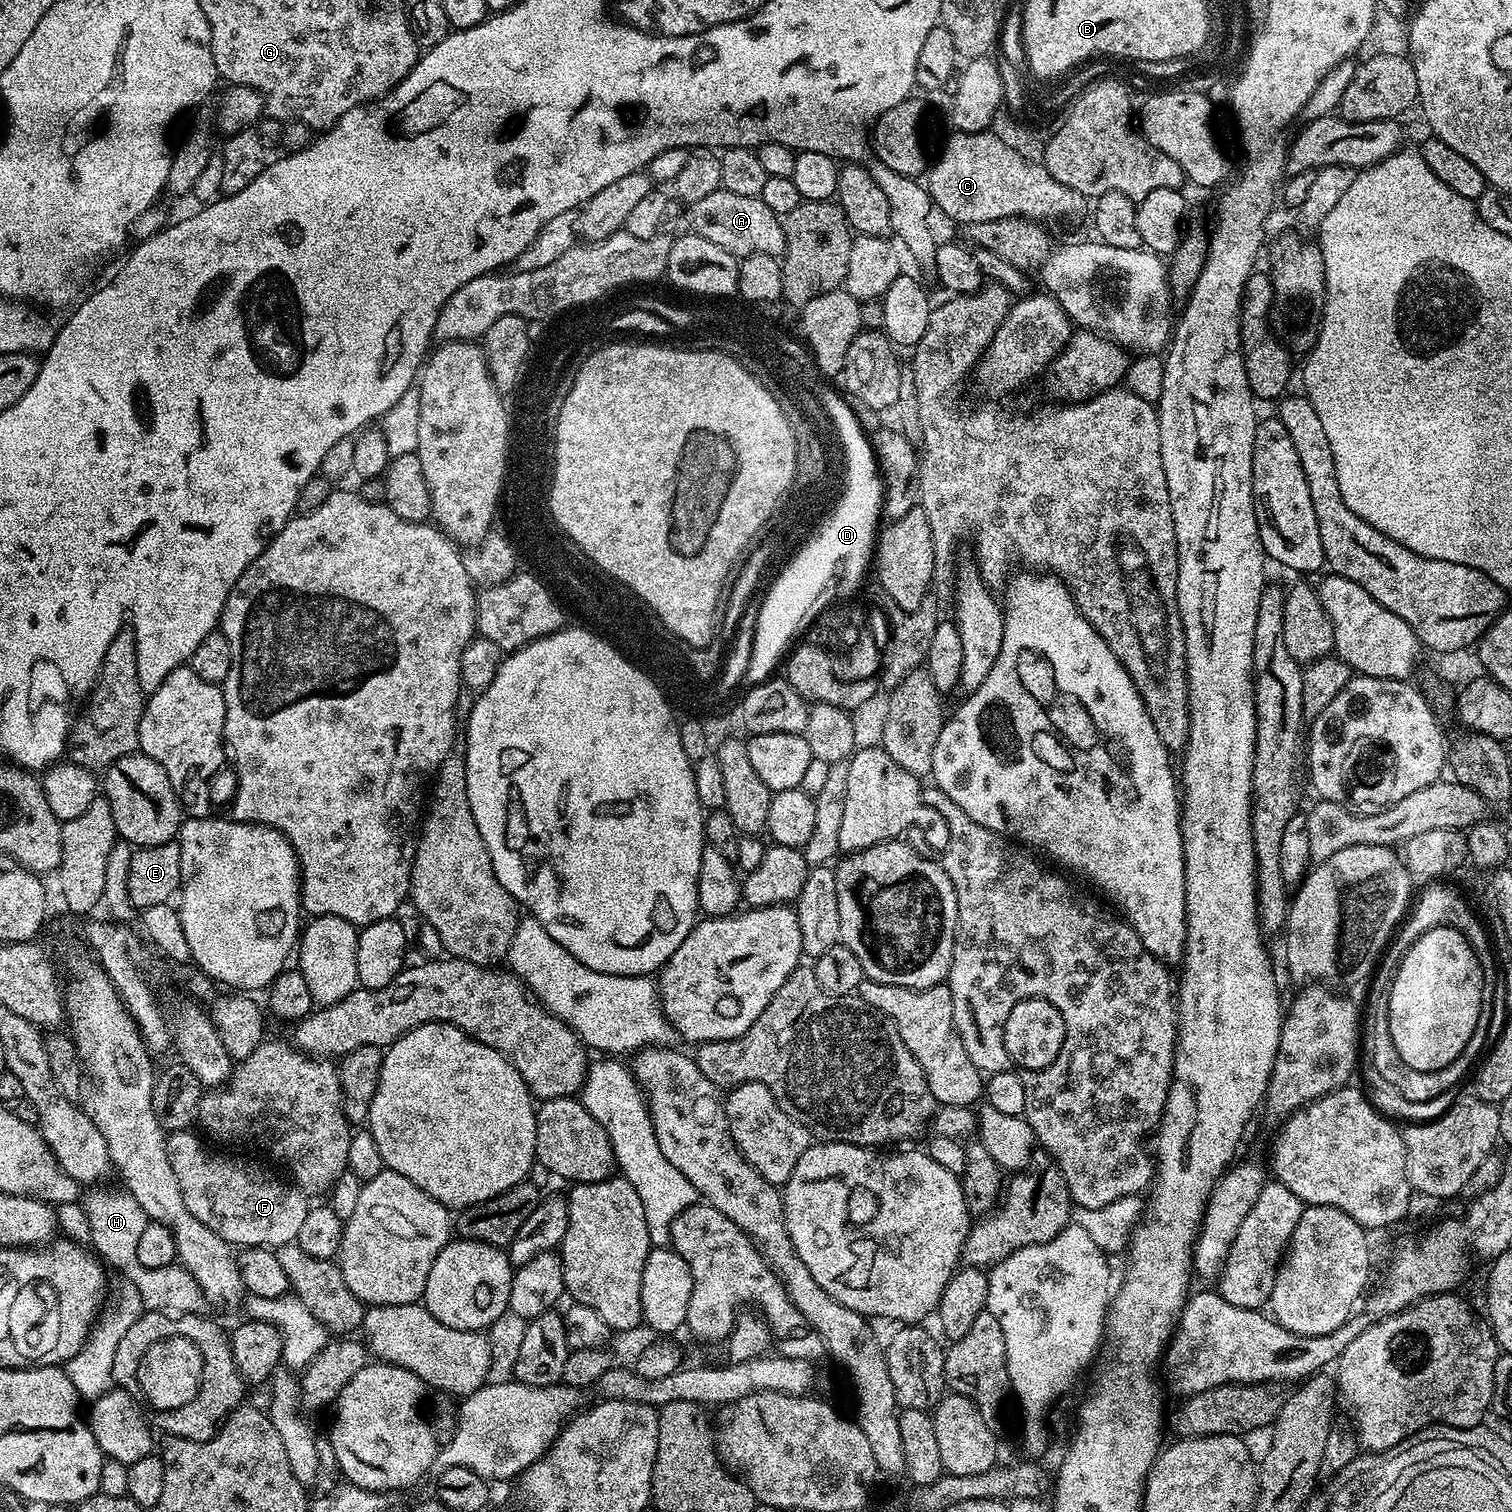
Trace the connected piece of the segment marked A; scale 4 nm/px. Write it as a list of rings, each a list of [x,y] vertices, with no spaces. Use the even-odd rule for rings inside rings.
[[[721,190],[702,198],[702,202],[694,202],[687,211],[692,219],[691,231],[714,242],[714,246],[722,246],[722,250],[732,256],[743,258],[757,252],[783,257],[786,241],[781,217],[772,213],[759,196],[746,198],[743,194],[730,194]]]

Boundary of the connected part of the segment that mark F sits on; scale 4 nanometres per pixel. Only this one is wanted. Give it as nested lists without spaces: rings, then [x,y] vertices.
[[[185,1130],[171,1133],[167,1137],[169,1162],[189,1213],[231,1246],[267,1246],[276,1250],[281,1245],[293,1243],[298,1230],[302,1230],[302,1221],[308,1213],[309,1197],[295,1183],[287,1179],[279,1180],[274,1173],[267,1172],[256,1164],[247,1164],[244,1160],[211,1152],[203,1144],[205,1141],[194,1133],[195,1131]]]

